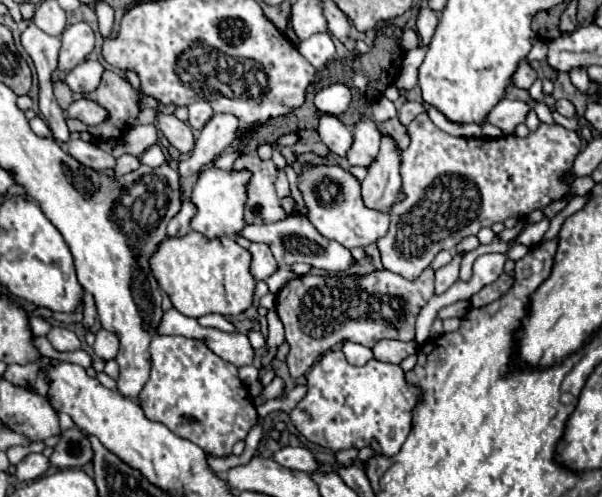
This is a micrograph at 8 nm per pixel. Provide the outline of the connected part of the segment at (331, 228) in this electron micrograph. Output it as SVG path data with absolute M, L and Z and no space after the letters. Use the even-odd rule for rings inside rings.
M305 163L301 167L301 173L297 177L297 187L303 195L303 201L307 205L307 219L311 221L311 225L327 239L341 243L347 249L355 249L355 247L367 247L371 243L377 243L379 237L387 235L387 227L391 223L391 211L375 211L369 209L363 203L363 195L361 195L361 181L357 177L353 177L349 171L345 171L339 165L311 165ZM323 179L331 179L335 183L341 185L339 191L339 199L335 205L321 205L317 201L317 193L315 187L323 181Z

